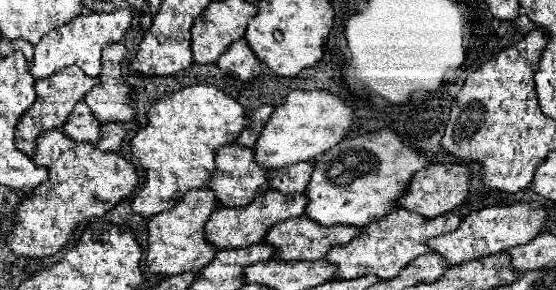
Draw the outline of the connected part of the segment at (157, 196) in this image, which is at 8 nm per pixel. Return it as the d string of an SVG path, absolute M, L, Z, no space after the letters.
M205 83L183 87L151 103L147 119L149 119L147 125L139 129L137 135L131 139L131 153L137 157L139 165L147 173L143 187L133 197L133 203L131 203L133 211L143 217L151 217L171 209L179 201L179 195L187 193L189 189L205 187L215 171L215 151L221 145L233 143L249 123L249 115L243 105L239 105L237 101L233 101L231 97L227 97L223 91L215 89L213 85L205 85Z

